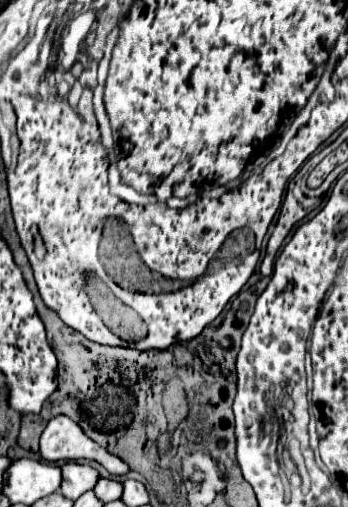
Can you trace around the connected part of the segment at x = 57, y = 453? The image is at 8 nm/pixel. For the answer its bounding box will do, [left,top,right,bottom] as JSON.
[40,415,130,477]

